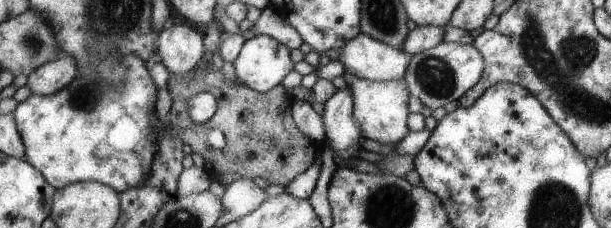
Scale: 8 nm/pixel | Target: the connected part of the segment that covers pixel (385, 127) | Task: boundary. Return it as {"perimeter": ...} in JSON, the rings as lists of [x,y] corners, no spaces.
{"perimeter":[[[357,78],[349,85],[354,98],[354,117],[366,139],[381,144],[397,144],[410,133],[409,127],[409,94],[404,80],[379,82]]]}

